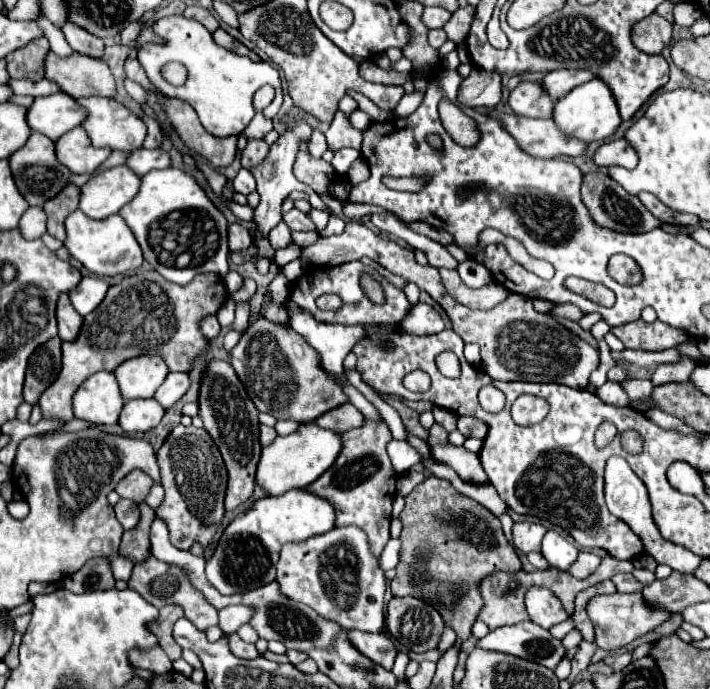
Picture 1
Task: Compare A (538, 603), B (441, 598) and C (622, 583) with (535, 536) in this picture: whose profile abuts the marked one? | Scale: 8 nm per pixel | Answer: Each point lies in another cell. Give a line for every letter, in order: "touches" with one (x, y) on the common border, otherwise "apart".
A: apart
B: touches (515, 547)
C: apart

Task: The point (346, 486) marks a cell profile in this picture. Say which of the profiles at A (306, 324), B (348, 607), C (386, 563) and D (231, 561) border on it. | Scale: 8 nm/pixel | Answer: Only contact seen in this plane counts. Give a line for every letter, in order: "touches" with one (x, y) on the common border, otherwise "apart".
A: touches (372, 419)
B: touches (365, 534)
C: touches (383, 547)
D: touches (325, 500)

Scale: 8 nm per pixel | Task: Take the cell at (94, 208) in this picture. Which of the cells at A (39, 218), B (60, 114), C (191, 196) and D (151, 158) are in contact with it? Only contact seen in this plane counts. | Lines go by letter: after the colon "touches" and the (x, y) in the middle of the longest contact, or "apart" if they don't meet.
A: apart
B: apart
C: touches (132, 198)
D: touches (132, 170)

